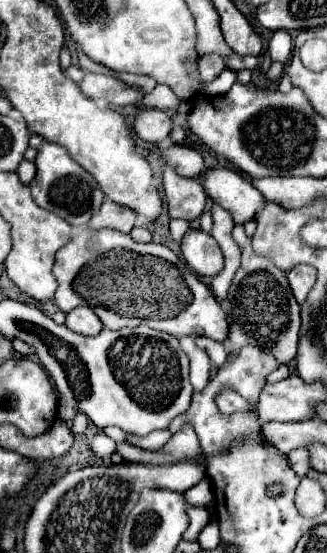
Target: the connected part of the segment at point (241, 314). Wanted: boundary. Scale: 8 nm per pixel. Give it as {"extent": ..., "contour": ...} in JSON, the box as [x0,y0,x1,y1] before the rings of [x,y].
{"extent":[220,226,300,364],"contour":[[[234,226],[232,236],[242,250],[242,264],[232,280],[228,296],[220,302],[230,324],[228,340],[224,340],[228,356],[236,356],[236,352],[244,346],[256,346],[276,356],[278,364],[288,364],[296,356],[300,332],[300,306],[292,296],[286,274],[280,268],[276,268],[266,256],[254,252],[252,240],[246,236],[244,226]]]}

